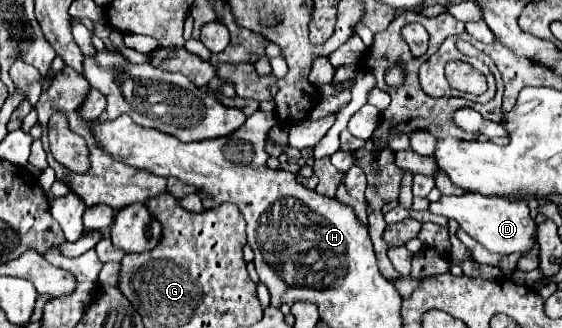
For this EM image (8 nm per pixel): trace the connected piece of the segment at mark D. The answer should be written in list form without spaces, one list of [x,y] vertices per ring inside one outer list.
[[[463,194],[463,196],[443,196],[439,202],[431,202],[429,210],[433,214],[445,216],[447,220],[457,220],[459,226],[489,252],[511,254],[521,252],[521,256],[529,254],[535,246],[535,220],[529,216],[527,200],[511,202],[499,196],[483,196],[483,194]]]

